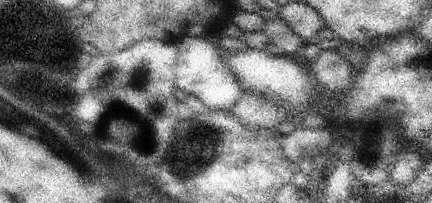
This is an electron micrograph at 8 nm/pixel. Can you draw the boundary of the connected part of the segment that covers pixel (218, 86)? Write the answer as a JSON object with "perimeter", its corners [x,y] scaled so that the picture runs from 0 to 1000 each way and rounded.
{"perimeter":[[[426,177],[412,217],[412,296],[407,296],[407,433],[417,433],[426,463],[449,473],[468,512],[486,532],[486,552],[532,552],[565,443],[556,443],[542,365],[523,345],[514,286],[500,256],[500,227],[486,217],[472,187],[444,187]]]}

